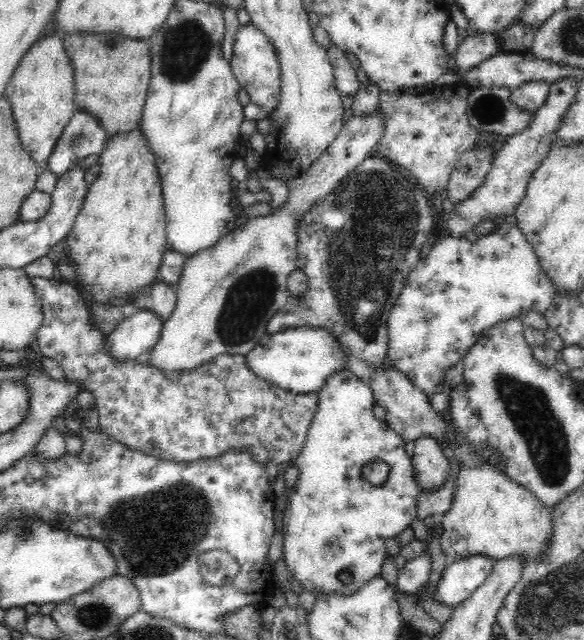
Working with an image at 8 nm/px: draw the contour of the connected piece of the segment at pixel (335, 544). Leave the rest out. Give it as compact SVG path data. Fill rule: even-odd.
M337 369L336 372L332 372L332 376L328 376L328 380L325 380L324 387L320 390L317 409L313 416L312 422L307 430L307 437L300 451L298 457L295 460L295 466L299 470L299 476L293 488L290 489L288 494L285 511L283 512L283 558L290 570L291 576L294 576L300 583L300 586L308 592L314 593L317 598L326 598L329 594L340 594L340 597L348 597L358 593L368 581L373 577L381 576L380 568L382 568L382 562L386 558L386 540L395 539L400 532L404 532L406 528L410 527L414 519L416 518L416 506L418 506L418 483L414 479L414 471L412 471L412 461L408 457L404 450L405 440L396 432L390 428L386 422L382 422L375 417L373 408L375 407L375 400L372 388L368 383L360 380L358 376L352 373L350 370ZM374 460L382 460L390 466L390 472L388 474L387 481L381 485L372 485L365 479L362 479L362 468L365 464L370 464ZM341 572L351 572L353 574L353 581L347 585L343 585L338 575Z

